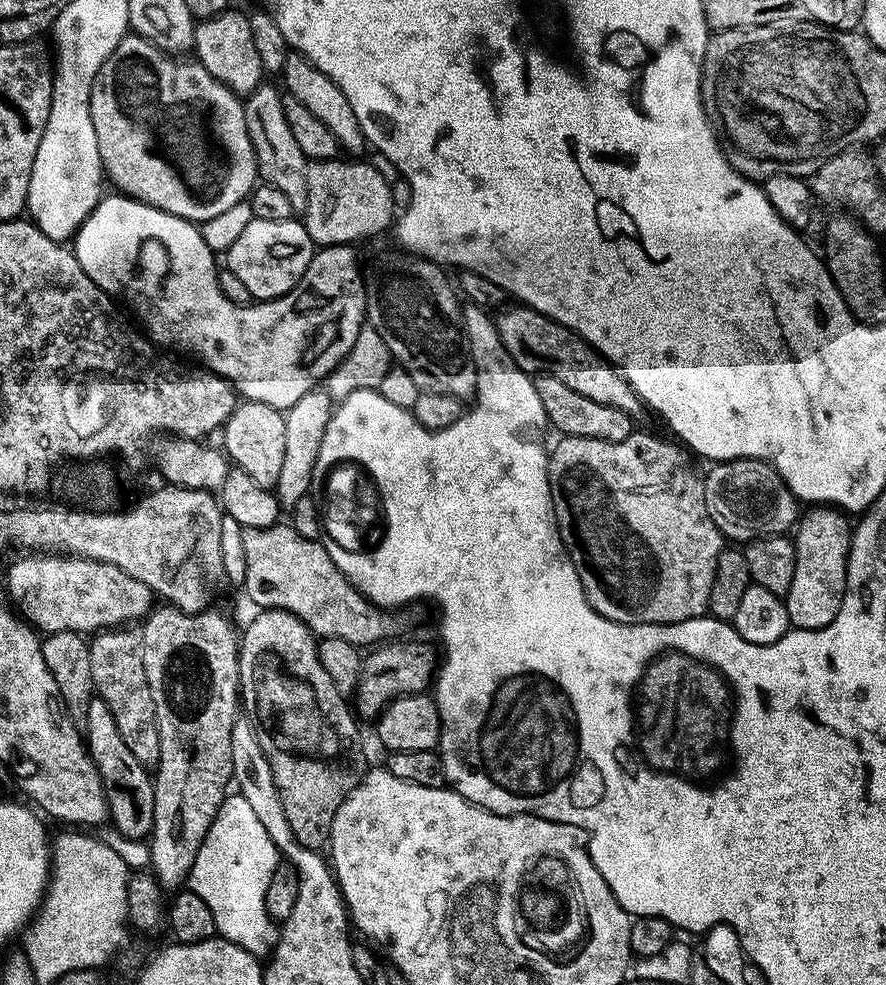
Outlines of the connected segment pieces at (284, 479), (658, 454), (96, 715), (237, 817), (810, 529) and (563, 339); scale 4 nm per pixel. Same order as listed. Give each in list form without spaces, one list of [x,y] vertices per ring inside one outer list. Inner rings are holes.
[[[313,390],[302,394],[294,406],[284,412],[286,422],[286,458],[282,462],[282,470],[278,473],[278,482],[274,495],[285,509],[291,510],[296,505],[298,498],[309,495],[313,491],[314,466],[320,460],[322,438],[328,431],[328,423],[334,411],[334,401],[328,396],[327,391]]]
[[[640,430],[633,431],[632,436],[622,442],[606,442],[598,438],[566,435],[561,435],[559,439],[560,441],[550,448],[548,481],[552,491],[556,525],[560,528],[560,540],[574,562],[574,570],[578,570],[578,578],[584,587],[588,605],[606,619],[619,624],[677,624],[705,615],[708,612],[710,592],[714,586],[718,558],[726,547],[726,540],[721,536],[718,526],[714,526],[706,510],[704,476],[696,473],[696,468],[692,465],[693,457],[679,443],[667,444],[666,441]]]
[[[92,699],[82,732],[86,737],[88,755],[96,764],[104,787],[111,827],[117,828],[127,840],[144,840],[151,833],[154,822],[154,780],[149,769],[142,767],[138,758],[130,754],[130,746],[122,742],[114,714],[110,714],[104,700]]]
[[[232,794],[220,803],[220,809],[212,820],[210,830],[194,858],[194,866],[190,877],[190,888],[210,906],[210,914],[214,914],[217,933],[231,944],[237,944],[252,956],[264,958],[271,953],[280,941],[280,928],[272,919],[266,908],[266,890],[270,886],[270,878],[278,863],[278,853],[270,834],[266,834],[266,826],[258,822],[258,817],[239,794]]]
[[[812,506],[805,515],[797,521],[793,537],[795,546],[794,581],[784,597],[787,606],[789,623],[798,630],[810,629],[816,631],[825,628],[830,622],[839,619],[841,602],[847,591],[848,553],[851,551],[852,537],[847,515],[834,506]]]
[[[516,306],[498,320],[500,337],[510,354],[523,372],[529,374],[547,374],[558,378],[558,382],[566,382],[570,390],[578,390],[578,394],[586,394],[599,404],[614,406],[627,416],[639,417],[642,401],[636,391],[628,384],[627,378],[613,365],[609,364],[595,348],[591,348],[579,339],[576,333],[564,328],[557,320],[552,320],[527,306]]]

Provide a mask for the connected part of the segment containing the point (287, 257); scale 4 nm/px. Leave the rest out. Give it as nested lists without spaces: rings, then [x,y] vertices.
[[[253,218],[250,226],[242,230],[238,242],[230,246],[226,253],[228,259],[227,271],[238,278],[241,289],[248,292],[257,301],[275,300],[278,296],[285,296],[288,291],[300,281],[300,276],[308,269],[308,264],[314,255],[314,245],[310,234],[305,230],[299,219],[290,220],[257,220]]]

